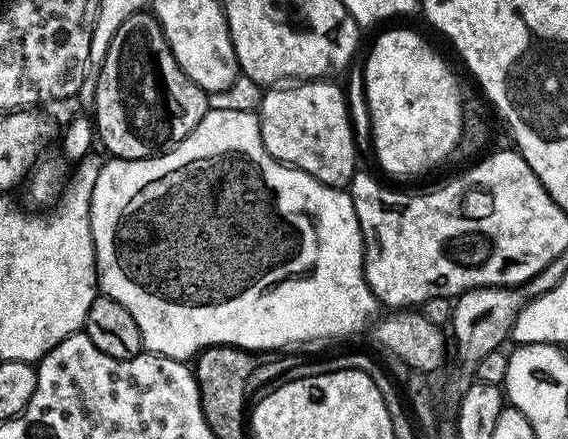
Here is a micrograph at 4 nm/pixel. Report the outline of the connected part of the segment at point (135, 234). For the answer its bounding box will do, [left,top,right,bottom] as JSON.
[92,109,378,362]

